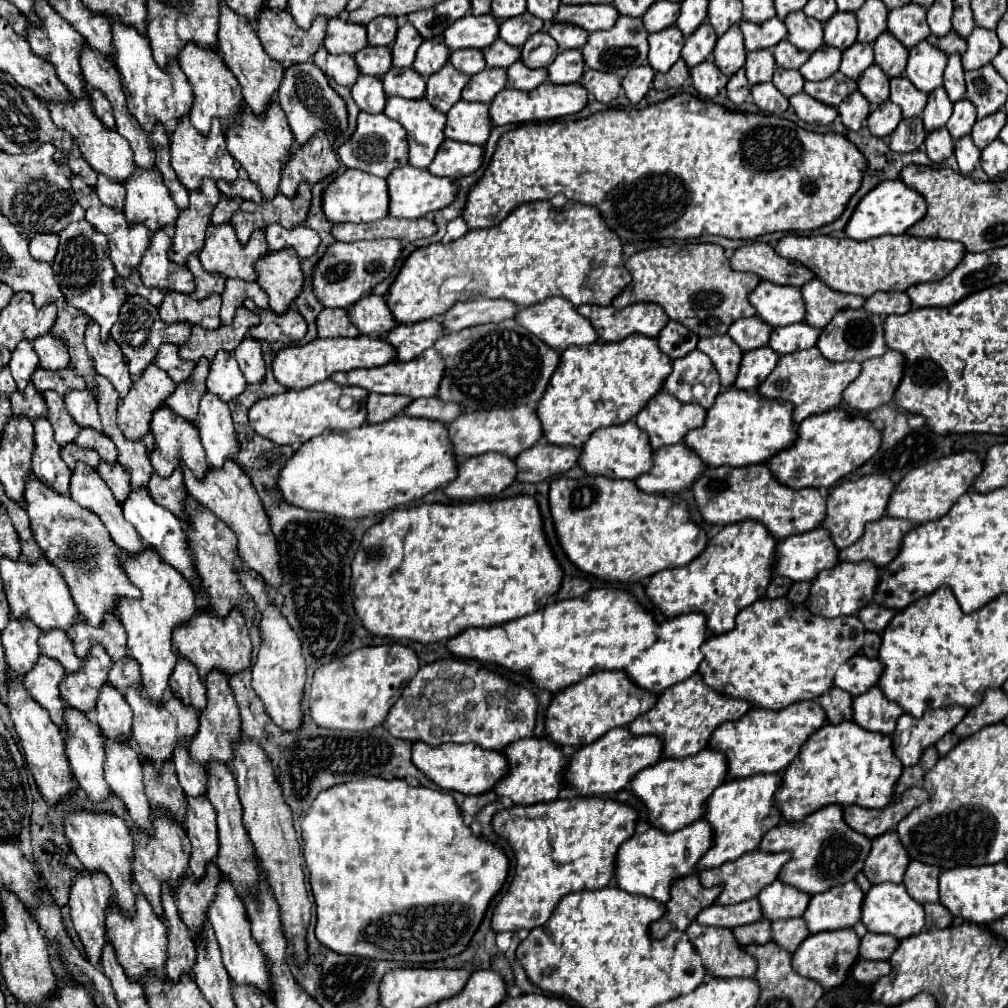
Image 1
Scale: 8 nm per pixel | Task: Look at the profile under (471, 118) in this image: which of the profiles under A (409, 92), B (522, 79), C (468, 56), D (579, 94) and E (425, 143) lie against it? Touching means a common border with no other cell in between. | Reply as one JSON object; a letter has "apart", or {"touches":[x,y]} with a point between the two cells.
{"A":"apart","B":"apart","C":"apart","D":{"touches":[490,116]},"E":{"touches":[445,126]}}

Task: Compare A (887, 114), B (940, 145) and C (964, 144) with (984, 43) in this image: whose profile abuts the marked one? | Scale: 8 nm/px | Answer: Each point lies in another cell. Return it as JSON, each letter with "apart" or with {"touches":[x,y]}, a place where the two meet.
{"A":"apart","B":"apart","C":"apart"}

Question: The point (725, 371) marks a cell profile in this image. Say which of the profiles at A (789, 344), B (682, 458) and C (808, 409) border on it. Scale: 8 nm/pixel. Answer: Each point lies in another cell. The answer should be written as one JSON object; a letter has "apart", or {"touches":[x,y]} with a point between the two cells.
{"A":"apart","B":"apart","C":"apart"}

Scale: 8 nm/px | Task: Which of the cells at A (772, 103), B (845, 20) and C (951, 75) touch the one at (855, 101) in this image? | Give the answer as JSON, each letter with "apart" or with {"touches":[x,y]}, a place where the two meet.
{"A":"apart","B":"apart","C":"apart"}

